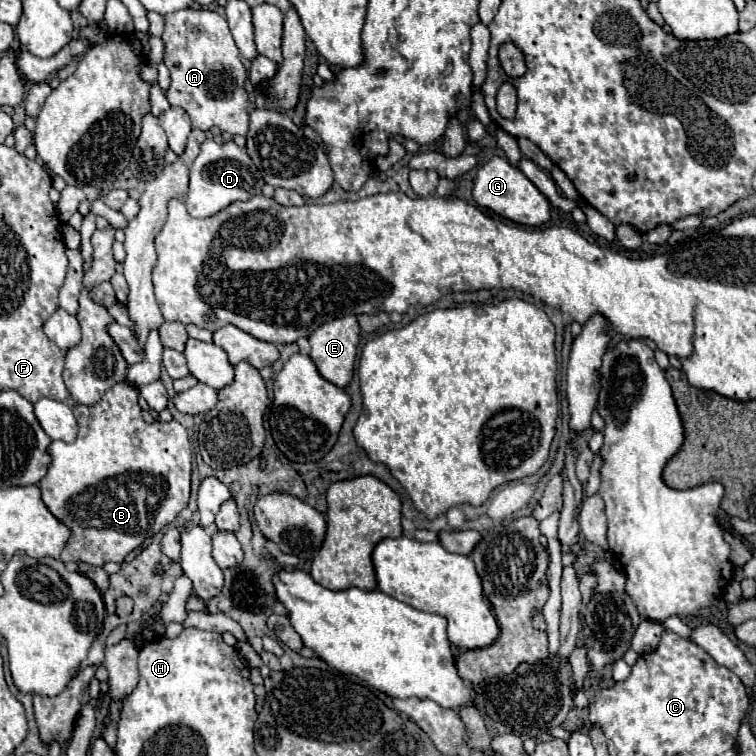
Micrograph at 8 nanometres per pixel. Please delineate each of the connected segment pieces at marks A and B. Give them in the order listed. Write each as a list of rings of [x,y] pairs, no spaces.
[[[184,8],[176,10],[172,14],[166,14],[166,28],[162,34],[166,42],[166,56],[164,64],[170,70],[172,84],[166,94],[168,102],[172,106],[180,106],[188,112],[192,118],[192,128],[200,128],[204,132],[212,130],[218,126],[222,132],[228,132],[232,136],[242,134],[246,136],[248,132],[248,92],[246,92],[246,80],[248,80],[248,70],[242,64],[242,56],[238,50],[228,50],[228,24],[226,18],[220,16],[214,10],[208,8]]]
[[[118,382],[110,388],[96,406],[74,406],[80,432],[76,442],[52,442],[48,448],[52,464],[48,474],[40,480],[44,504],[66,526],[72,526],[72,538],[62,550],[60,560],[86,562],[92,566],[104,566],[104,562],[122,564],[124,558],[138,548],[146,538],[158,534],[168,526],[186,506],[190,498],[190,472],[192,450],[188,432],[176,420],[146,424],[138,406],[138,392],[128,382]]]

